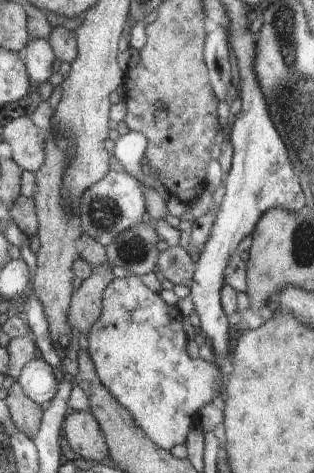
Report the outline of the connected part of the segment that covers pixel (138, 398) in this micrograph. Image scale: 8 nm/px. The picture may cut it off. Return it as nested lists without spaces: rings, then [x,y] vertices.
[[[136,275],[115,278],[104,292],[104,308],[99,320],[92,325],[89,353],[101,382],[126,410],[133,414],[137,425],[164,450],[178,450],[190,442],[190,430],[200,423],[202,406],[222,395],[225,380],[219,366],[194,358],[190,354],[190,334],[186,334],[186,315],[177,305],[170,305],[158,290],[146,286],[146,278]]]

